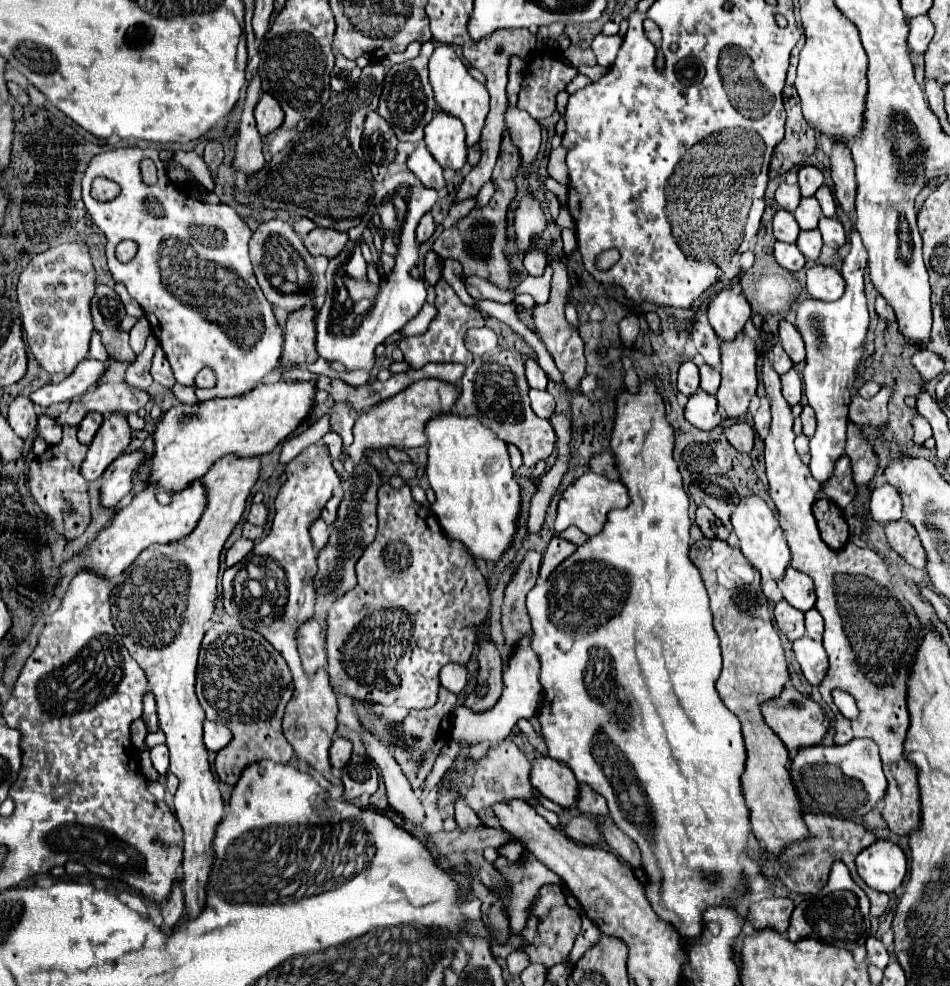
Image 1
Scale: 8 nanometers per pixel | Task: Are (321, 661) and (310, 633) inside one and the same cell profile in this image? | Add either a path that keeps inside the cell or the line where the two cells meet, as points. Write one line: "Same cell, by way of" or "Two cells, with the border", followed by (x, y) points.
Same cell, by way of (320, 657)

